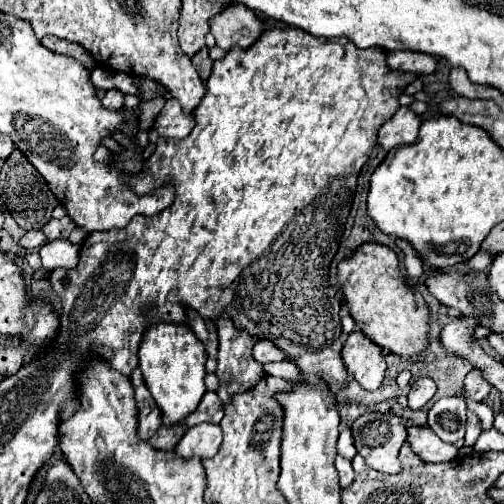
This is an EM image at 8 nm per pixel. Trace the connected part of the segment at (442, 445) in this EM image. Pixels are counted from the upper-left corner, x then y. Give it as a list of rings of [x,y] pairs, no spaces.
[[[407,426],[407,442],[425,462],[449,462],[457,456],[457,446],[439,440],[427,426]]]

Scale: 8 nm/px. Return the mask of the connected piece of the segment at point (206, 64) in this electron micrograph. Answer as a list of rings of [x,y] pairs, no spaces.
[[[201,48],[201,50],[191,58],[193,66],[197,68],[197,72],[199,72],[199,76],[201,76],[203,80],[209,78],[209,74],[211,74],[211,66],[213,66],[213,62],[211,62],[211,58],[209,58],[207,52],[209,52],[209,48]]]

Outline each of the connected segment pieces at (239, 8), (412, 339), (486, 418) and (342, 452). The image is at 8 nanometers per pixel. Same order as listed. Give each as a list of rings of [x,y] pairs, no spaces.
[[[239,2],[223,10],[219,16],[215,16],[215,20],[211,20],[211,34],[215,36],[217,46],[225,52],[229,52],[237,44],[243,50],[249,48],[255,40],[259,40],[263,30],[265,26],[259,16]]]
[[[365,242],[351,256],[343,258],[337,266],[337,282],[347,302],[349,314],[369,340],[387,352],[411,356],[427,346],[427,318],[429,312],[417,302],[415,294],[407,288],[405,276],[399,268],[397,254],[381,244]]]
[[[469,398],[465,399],[467,408],[473,411],[480,419],[482,431],[485,432],[492,428],[494,413],[493,410],[483,402],[472,401]]]
[[[345,428],[345,430],[339,434],[337,452],[339,452],[339,456],[343,456],[343,458],[347,458],[347,460],[353,460],[353,456],[357,454],[357,452],[355,452],[355,446],[353,446],[353,436],[351,436],[351,430],[349,430],[349,428]]]

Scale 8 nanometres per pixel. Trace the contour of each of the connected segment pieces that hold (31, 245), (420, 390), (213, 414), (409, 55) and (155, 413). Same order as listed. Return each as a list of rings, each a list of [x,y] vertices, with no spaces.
[[[31,230],[31,232],[27,232],[23,238],[21,238],[21,246],[23,248],[27,248],[27,250],[37,250],[39,246],[43,246],[47,240],[45,240],[45,236],[43,236],[43,232],[39,230],[39,232],[35,232],[35,230]]]
[[[419,378],[419,380],[415,380],[413,386],[411,386],[411,392],[407,396],[409,398],[409,408],[411,410],[423,408],[433,398],[435,390],[437,390],[437,386],[435,386],[435,382],[431,378]]]
[[[205,392],[201,404],[197,406],[197,410],[185,420],[187,426],[197,426],[201,422],[213,422],[219,424],[223,418],[223,404],[217,398],[215,392]]]
[[[389,52],[387,64],[391,70],[413,72],[413,74],[421,76],[421,74],[435,72],[437,60],[435,60],[435,56],[421,54],[421,52]]]
[[[139,368],[133,370],[131,384],[135,390],[135,402],[137,402],[137,410],[139,410],[139,430],[137,432],[139,432],[141,440],[149,440],[153,436],[153,432],[159,430],[159,426],[161,426],[161,412],[159,412],[155,400],[151,398]]]

